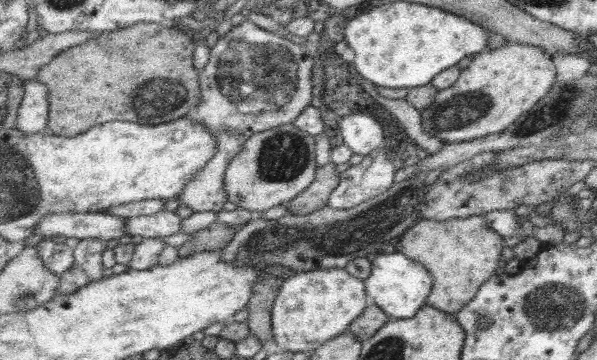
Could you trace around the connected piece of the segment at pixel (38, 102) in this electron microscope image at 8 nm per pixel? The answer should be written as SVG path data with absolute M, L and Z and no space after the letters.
M37 79L28 81L16 127L26 134L43 132L48 128L50 113L50 88Z

